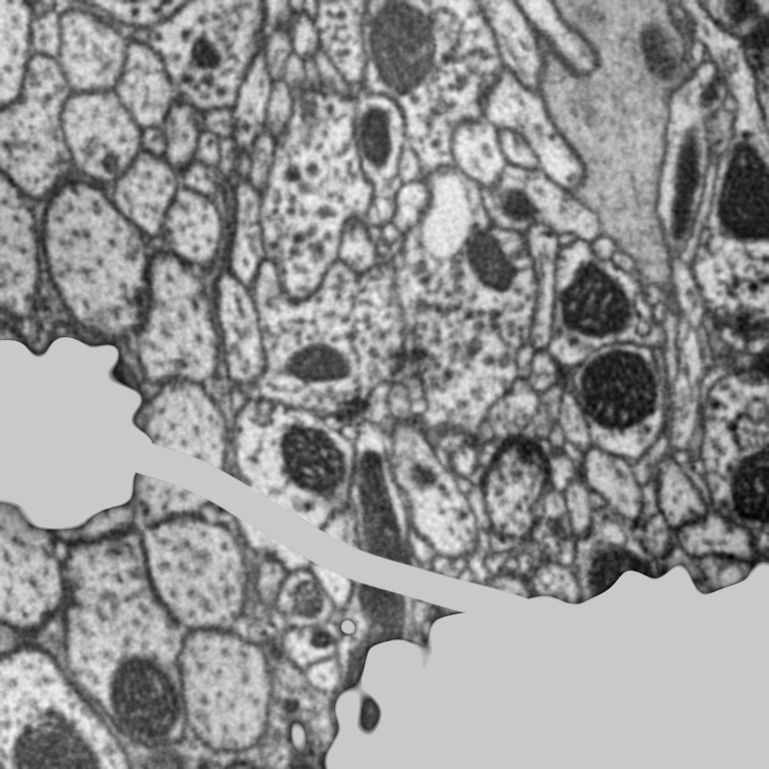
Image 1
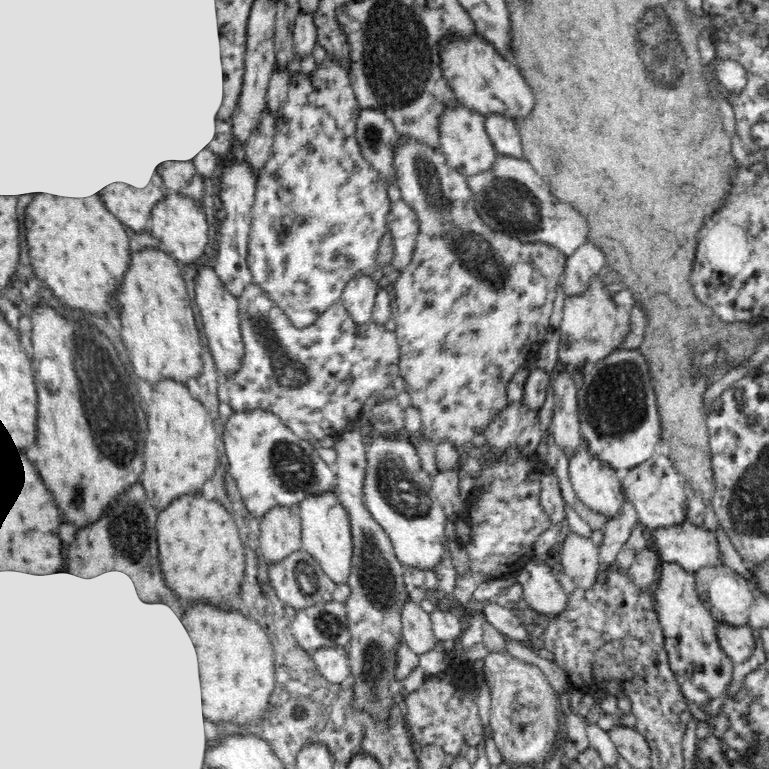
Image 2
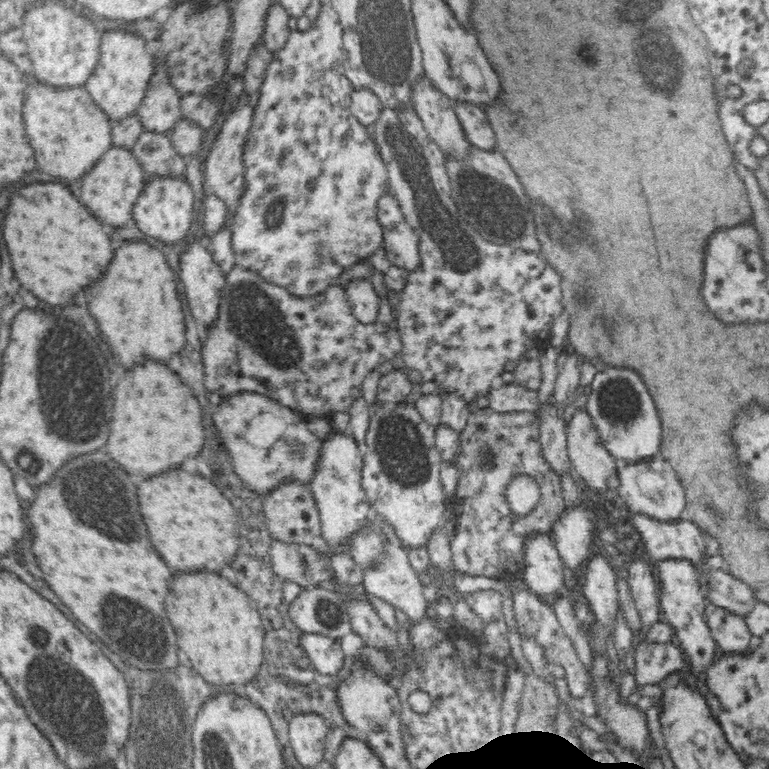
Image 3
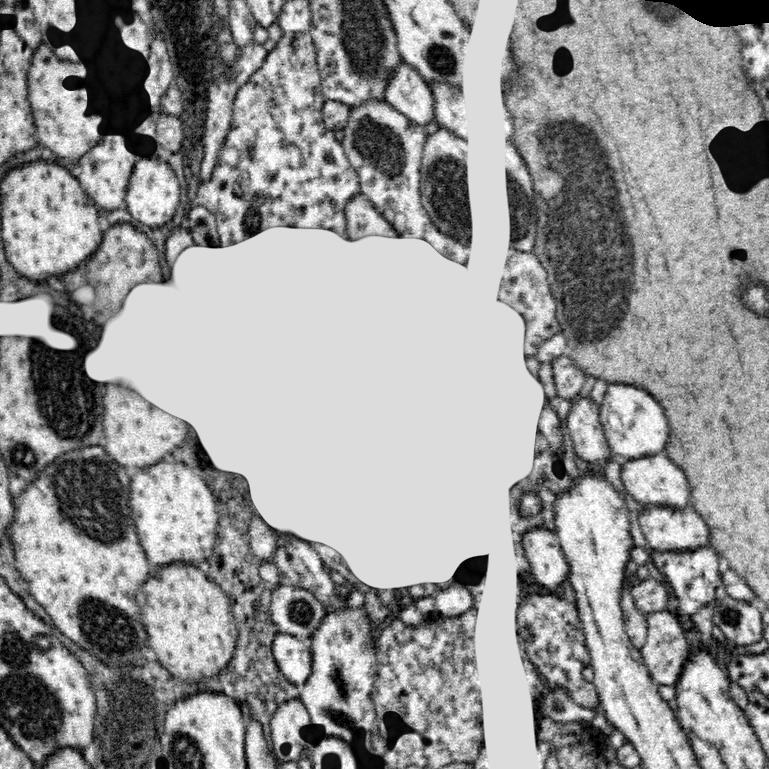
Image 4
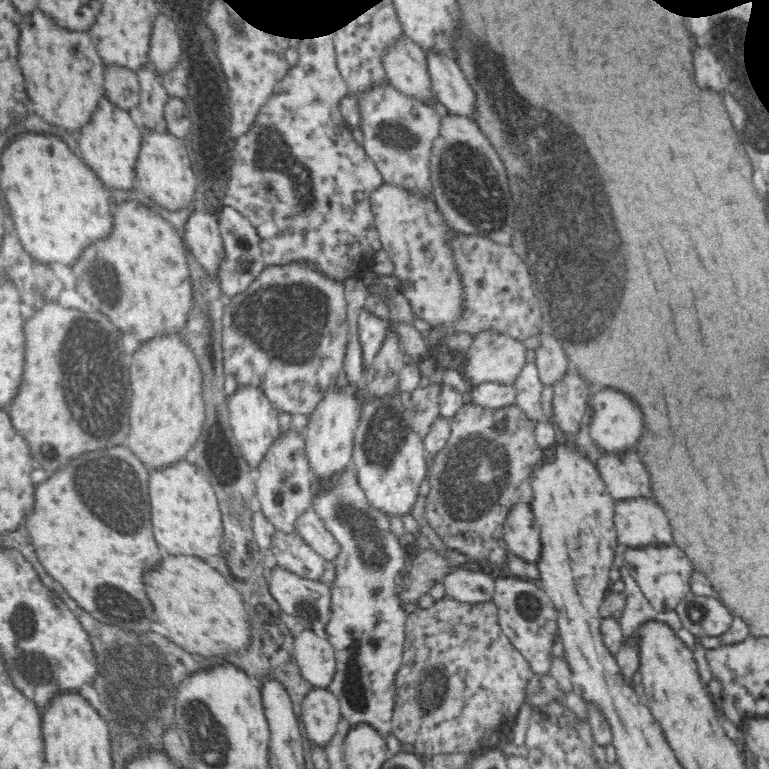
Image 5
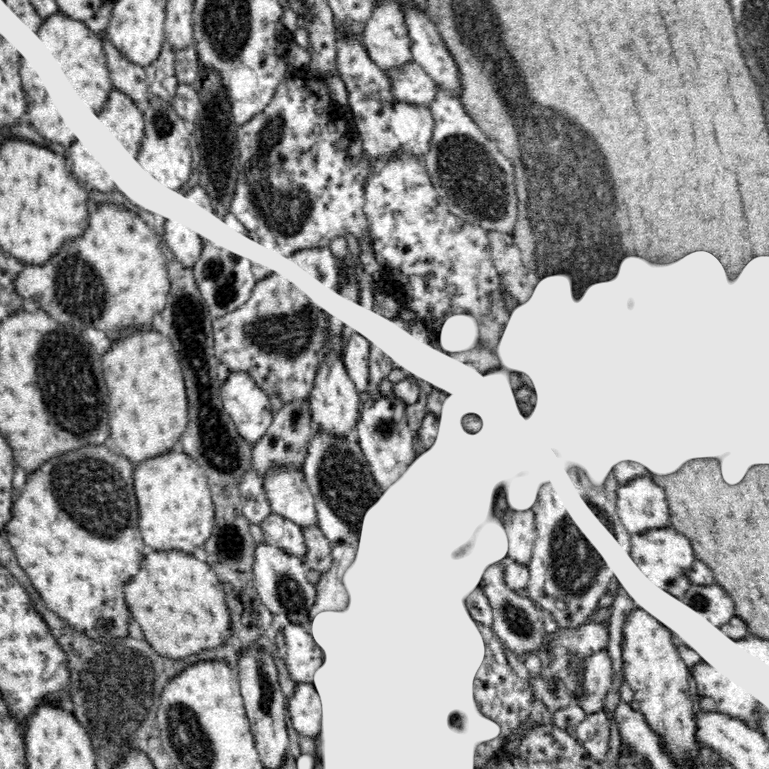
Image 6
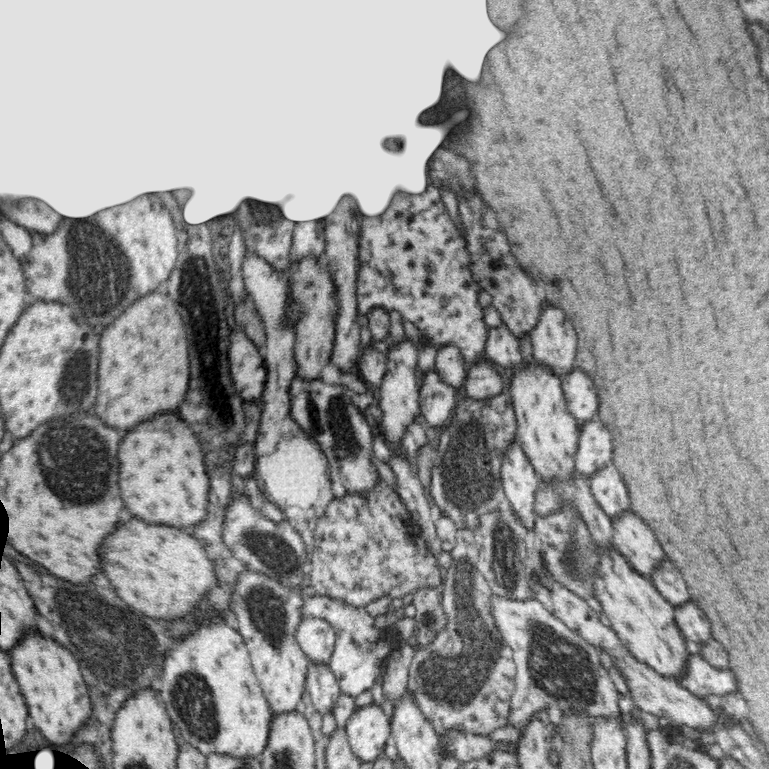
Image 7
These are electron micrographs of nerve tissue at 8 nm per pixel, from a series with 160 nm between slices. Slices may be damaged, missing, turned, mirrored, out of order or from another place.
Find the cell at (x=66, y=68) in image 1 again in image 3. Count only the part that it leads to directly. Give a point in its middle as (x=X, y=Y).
(x=64, y=49)

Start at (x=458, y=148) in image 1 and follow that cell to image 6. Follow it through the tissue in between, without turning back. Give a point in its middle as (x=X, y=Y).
(x=386, y=38)

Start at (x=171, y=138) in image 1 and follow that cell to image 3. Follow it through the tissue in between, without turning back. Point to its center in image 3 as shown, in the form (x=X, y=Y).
(x=160, y=110)

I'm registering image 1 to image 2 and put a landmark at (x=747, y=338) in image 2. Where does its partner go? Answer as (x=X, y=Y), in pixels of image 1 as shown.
(x=749, y=336)

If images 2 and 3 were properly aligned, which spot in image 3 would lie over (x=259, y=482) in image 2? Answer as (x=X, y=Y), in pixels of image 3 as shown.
(x=263, y=477)

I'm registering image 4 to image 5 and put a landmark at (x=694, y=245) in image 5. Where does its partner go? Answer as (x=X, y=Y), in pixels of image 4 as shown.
(x=711, y=254)

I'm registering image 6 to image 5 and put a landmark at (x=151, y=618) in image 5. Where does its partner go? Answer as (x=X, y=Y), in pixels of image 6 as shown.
(x=141, y=640)

